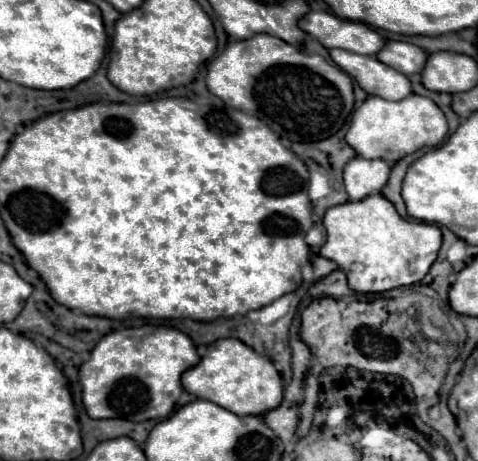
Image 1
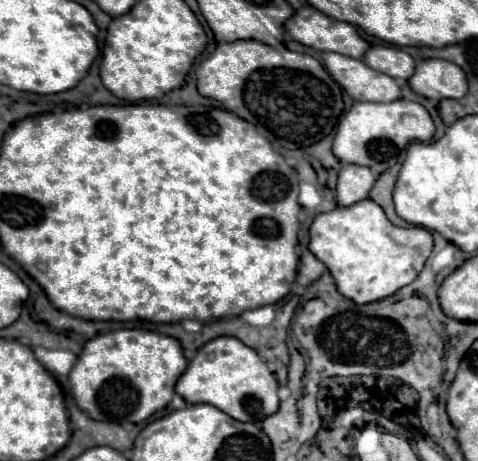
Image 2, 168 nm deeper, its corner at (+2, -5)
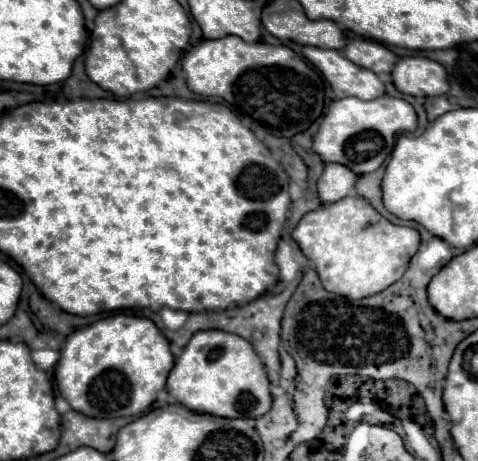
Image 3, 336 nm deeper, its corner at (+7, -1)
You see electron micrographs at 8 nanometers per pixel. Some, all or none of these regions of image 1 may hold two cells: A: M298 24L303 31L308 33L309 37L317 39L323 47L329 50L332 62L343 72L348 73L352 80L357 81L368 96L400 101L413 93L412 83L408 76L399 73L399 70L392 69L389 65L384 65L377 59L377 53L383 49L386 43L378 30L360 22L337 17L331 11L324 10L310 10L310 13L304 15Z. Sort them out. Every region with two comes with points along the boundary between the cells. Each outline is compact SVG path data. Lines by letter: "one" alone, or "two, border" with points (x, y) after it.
A: two, border (329, 50), (338, 47), (359, 54), (375, 56)

